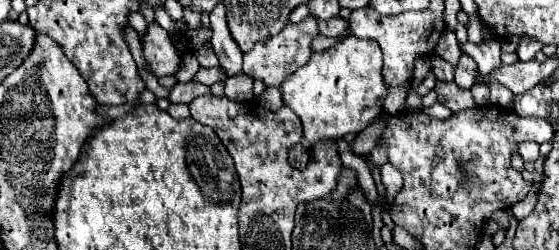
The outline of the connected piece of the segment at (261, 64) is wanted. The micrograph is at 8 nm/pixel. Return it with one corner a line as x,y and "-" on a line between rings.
313,16
305,18
299,24
287,24
281,34
277,34
277,36
273,36
269,40
257,42
251,52
243,54
243,70
241,72
247,74
247,76
251,76
253,80
261,80
267,88
271,88
271,86
279,88
289,74
293,74
297,68
301,68
301,66
307,64
307,60
313,54
311,42
313,42
313,38
317,34
319,34
317,20

